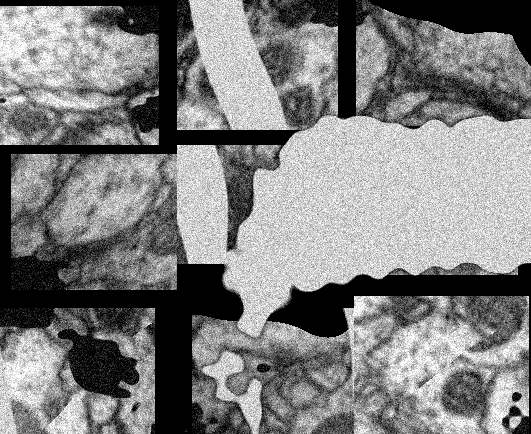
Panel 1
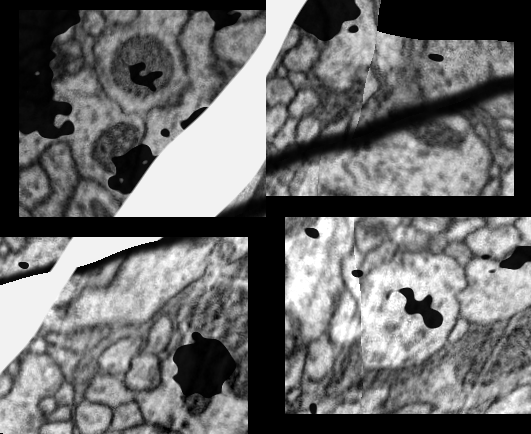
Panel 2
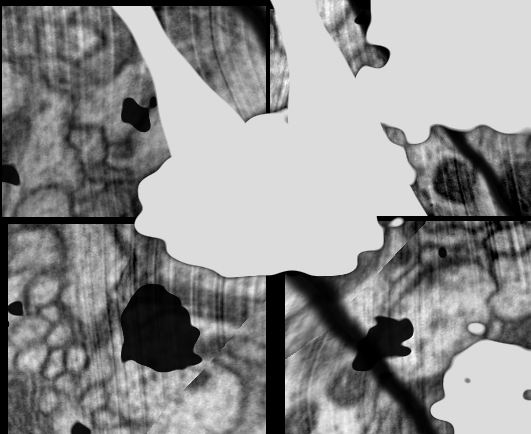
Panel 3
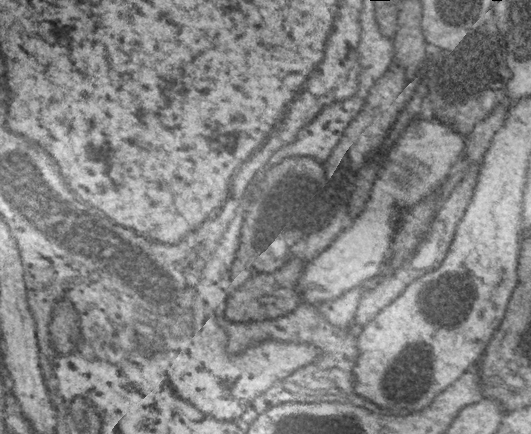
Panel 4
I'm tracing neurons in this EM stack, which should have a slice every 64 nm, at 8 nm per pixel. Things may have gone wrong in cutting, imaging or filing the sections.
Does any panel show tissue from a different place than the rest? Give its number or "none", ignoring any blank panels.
4

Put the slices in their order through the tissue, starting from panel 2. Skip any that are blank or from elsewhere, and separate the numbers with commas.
2, 3, 1

